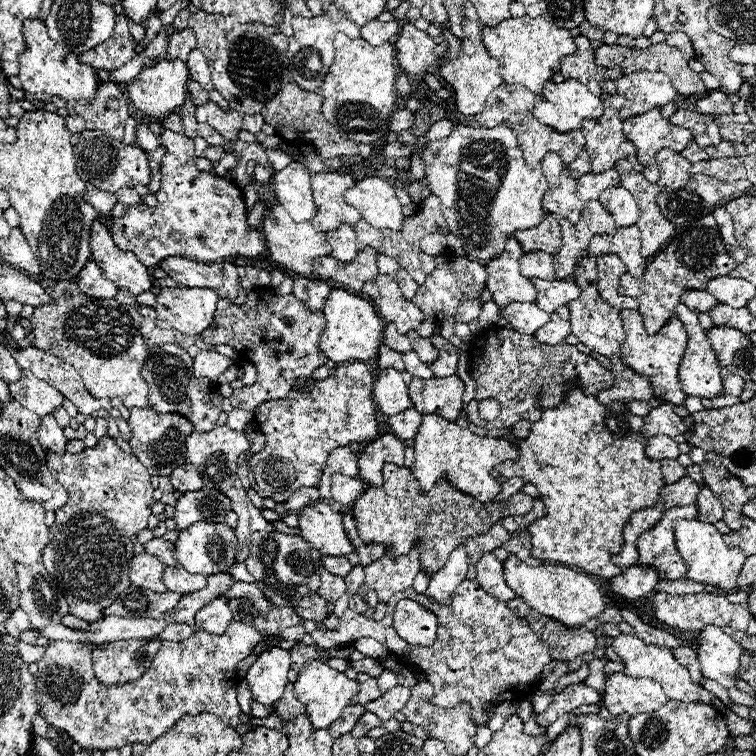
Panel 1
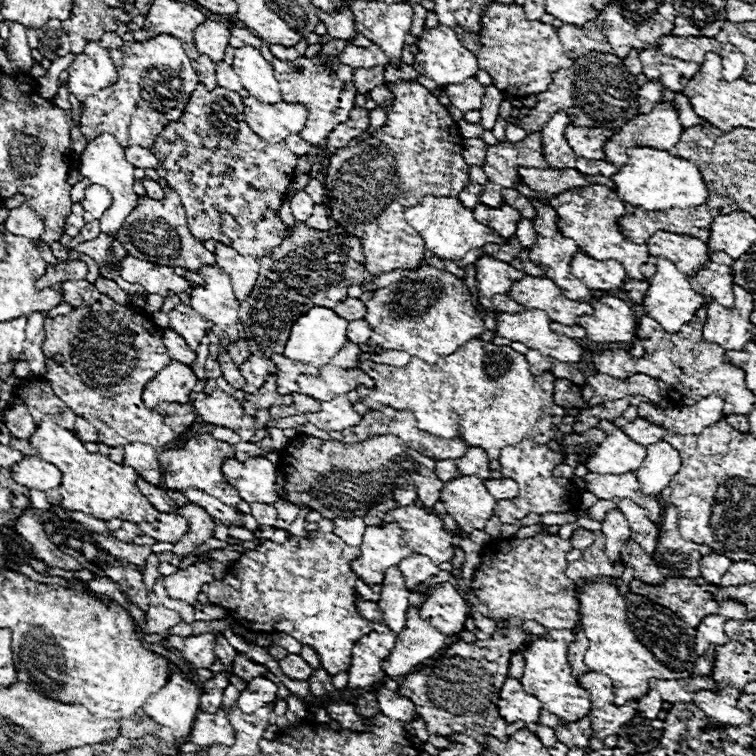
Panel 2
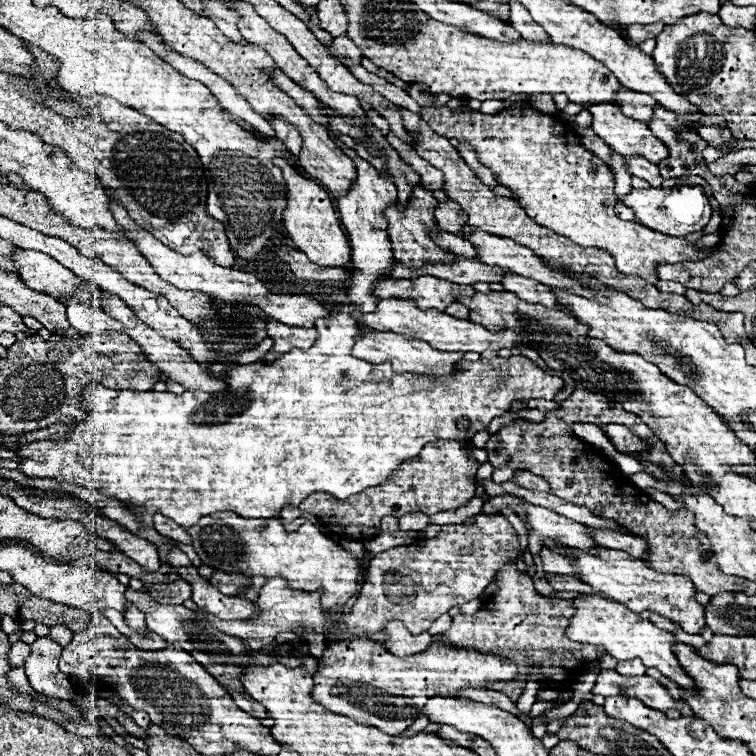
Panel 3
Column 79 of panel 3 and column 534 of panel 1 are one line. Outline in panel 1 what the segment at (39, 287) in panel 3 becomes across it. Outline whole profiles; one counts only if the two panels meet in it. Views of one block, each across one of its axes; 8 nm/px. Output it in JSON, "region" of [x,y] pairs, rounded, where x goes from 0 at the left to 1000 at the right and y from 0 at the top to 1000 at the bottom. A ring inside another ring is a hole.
{"region":[[[706,368],[704,376],[706,376],[709,386],[712,386],[712,394],[709,394],[712,407],[717,407],[725,415],[767,392],[767,381],[759,373]]]}

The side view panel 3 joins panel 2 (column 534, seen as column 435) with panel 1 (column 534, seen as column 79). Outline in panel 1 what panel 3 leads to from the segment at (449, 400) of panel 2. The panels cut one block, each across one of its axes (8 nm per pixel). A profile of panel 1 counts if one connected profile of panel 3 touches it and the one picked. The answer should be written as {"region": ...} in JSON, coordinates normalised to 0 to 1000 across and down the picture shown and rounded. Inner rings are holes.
{"region":[[[757,513],[751,532],[738,540],[720,542],[717,553],[704,561],[701,577],[685,587],[688,601],[683,606],[683,616],[656,616],[651,622],[651,630],[659,638],[672,635],[675,630],[704,638],[722,667],[725,680],[698,696],[704,709],[704,738],[738,743],[794,765],[810,765],[825,757],[810,746],[810,735],[815,735],[823,722],[823,701],[841,675],[865,669],[873,661],[873,646],[878,643],[873,611],[857,608],[852,601],[854,579],[847,571],[849,561],[852,556],[836,550],[828,542],[828,534],[817,532],[799,537],[786,524],[772,524],[767,516]]]}

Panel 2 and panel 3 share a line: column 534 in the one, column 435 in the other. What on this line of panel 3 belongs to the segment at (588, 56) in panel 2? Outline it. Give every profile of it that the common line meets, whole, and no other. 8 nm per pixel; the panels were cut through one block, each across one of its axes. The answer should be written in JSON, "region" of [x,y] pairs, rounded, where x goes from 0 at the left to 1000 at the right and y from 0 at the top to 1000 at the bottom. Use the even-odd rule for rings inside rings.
{"region":[[[545,108],[537,111],[537,122],[556,138],[556,153],[577,177],[587,183],[603,183],[608,188],[619,188],[627,193],[627,201],[632,212],[646,220],[653,233],[659,233],[661,243],[672,246],[680,254],[680,262],[693,272],[696,283],[709,291],[709,296],[722,299],[743,312],[751,312],[757,320],[772,325],[772,328],[794,328],[807,333],[815,341],[815,352],[820,360],[828,362],[844,362],[857,373],[868,373],[868,354],[873,349],[894,349],[894,347],[921,347],[929,341],[937,341],[944,336],[944,331],[952,325],[939,325],[937,331],[921,328],[921,320],[910,320],[907,315],[894,317],[894,312],[873,312],[873,307],[862,307],[860,302],[852,302],[844,294],[825,294],[812,283],[812,272],[817,267],[812,257],[812,233],[804,225],[804,220],[780,204],[765,185],[762,175],[754,167],[746,167],[738,156],[717,151],[714,146],[706,146],[701,140],[675,140],[664,148],[646,153],[638,148],[630,148],[619,140],[608,140],[603,146],[587,140],[574,140],[574,127],[561,122],[556,111]]]}

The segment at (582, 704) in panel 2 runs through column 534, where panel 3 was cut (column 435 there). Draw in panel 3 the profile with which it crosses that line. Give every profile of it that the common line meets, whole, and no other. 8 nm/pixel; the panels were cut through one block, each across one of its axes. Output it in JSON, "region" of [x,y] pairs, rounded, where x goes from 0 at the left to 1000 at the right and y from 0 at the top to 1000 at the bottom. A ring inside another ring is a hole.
{"region":[[[468,844],[431,857],[431,876],[423,876],[415,894],[413,923],[437,942],[466,947],[466,952],[492,958],[521,974],[545,960],[571,921],[606,921],[611,910],[648,910],[651,902],[672,902],[683,894],[683,878],[667,868],[601,857],[585,847],[574,847],[556,868],[529,870],[519,868],[500,847]]]}

